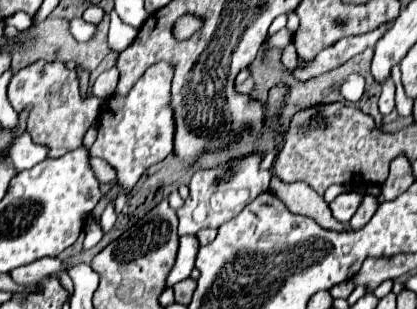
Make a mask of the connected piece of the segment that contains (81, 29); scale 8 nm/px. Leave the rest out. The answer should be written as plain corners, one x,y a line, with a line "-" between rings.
74,18
74,20
70,22
70,32
72,32
72,36
74,36
78,42
90,40
90,38
96,34
96,30
98,30
98,24
88,24
88,22
84,22
82,18

